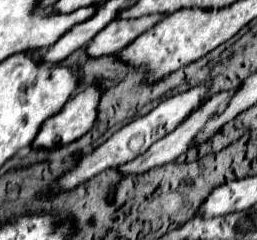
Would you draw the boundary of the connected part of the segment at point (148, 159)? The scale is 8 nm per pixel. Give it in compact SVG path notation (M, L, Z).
M238 87L214 93L188 119L184 119L184 123L180 123L170 135L166 135L164 139L156 141L146 153L136 157L134 161L118 167L120 173L136 175L136 173L144 173L144 171L148 171L152 167L176 161L182 153L188 151L188 147L192 145L194 137L204 129L208 119L212 119L212 115L218 115L220 111L224 111L224 107L228 107L228 99L232 99L232 95L236 91L238 91Z

